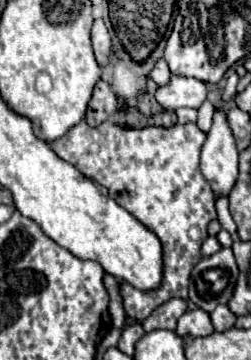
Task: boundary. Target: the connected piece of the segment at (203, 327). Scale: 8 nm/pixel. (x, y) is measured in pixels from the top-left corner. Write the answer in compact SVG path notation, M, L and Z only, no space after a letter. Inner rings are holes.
M195 309L195 311L185 311L183 317L179 319L177 323L177 335L179 337L207 337L213 333L213 325L211 325L211 319L209 319L209 313L207 311L201 311L201 309Z

